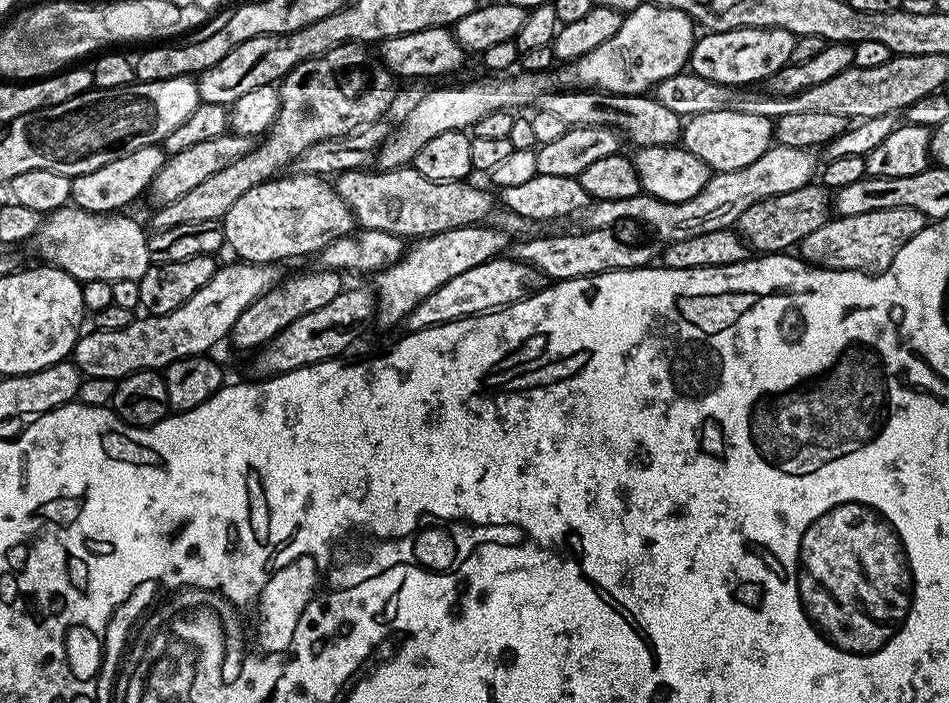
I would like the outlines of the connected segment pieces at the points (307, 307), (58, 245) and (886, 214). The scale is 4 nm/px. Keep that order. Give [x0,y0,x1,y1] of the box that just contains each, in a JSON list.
[[230,267,346,350],[34,206,150,282],[798,206,926,272]]

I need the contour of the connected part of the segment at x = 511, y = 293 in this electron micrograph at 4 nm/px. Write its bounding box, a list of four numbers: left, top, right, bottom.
[403,258,538,332]

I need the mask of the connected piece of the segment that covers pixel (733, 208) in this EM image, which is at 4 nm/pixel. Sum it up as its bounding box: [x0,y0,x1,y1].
[582,144,818,242]

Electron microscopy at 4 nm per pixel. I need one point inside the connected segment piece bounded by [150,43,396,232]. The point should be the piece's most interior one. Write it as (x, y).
(332, 95)

